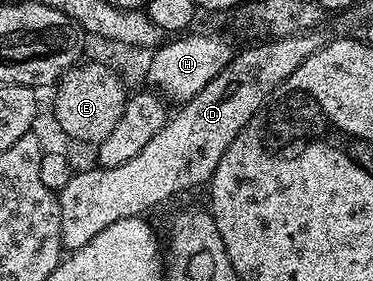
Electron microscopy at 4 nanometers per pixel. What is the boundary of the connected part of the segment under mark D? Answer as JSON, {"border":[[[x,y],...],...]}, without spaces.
{"border":[[[314,30],[278,40],[262,40],[254,43],[252,45],[254,48],[245,48],[242,52],[240,49],[234,55],[233,61],[215,78],[211,78],[211,82],[207,82],[207,86],[203,86],[203,90],[199,90],[199,94],[195,94],[195,98],[184,101],[178,107],[181,109],[178,110],[177,116],[170,115],[166,119],[163,130],[159,130],[159,134],[155,134],[147,142],[147,146],[135,155],[135,158],[114,168],[92,166],[86,172],[74,171],[71,182],[67,182],[67,186],[63,186],[63,190],[57,196],[59,218],[61,219],[62,249],[72,250],[87,246],[87,242],[91,242],[91,238],[95,238],[95,234],[107,230],[107,226],[111,226],[111,222],[119,222],[123,218],[132,216],[141,216],[148,208],[153,208],[156,204],[161,204],[164,200],[179,195],[180,192],[189,192],[192,188],[199,187],[200,184],[201,187],[208,185],[215,174],[215,166],[219,166],[219,158],[223,158],[227,146],[231,146],[231,142],[235,142],[237,135],[245,129],[247,122],[251,122],[253,115],[264,106],[269,95],[288,76],[295,74],[295,70],[299,70],[299,66],[303,66],[303,62],[307,62],[307,58],[311,58],[311,54],[315,54],[321,49],[323,43],[321,34],[320,31]]]}

